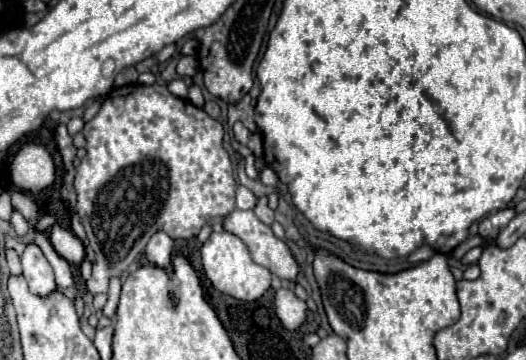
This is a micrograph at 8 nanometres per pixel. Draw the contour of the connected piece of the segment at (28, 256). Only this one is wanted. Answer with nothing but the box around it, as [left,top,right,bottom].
[21,244,57,296]

